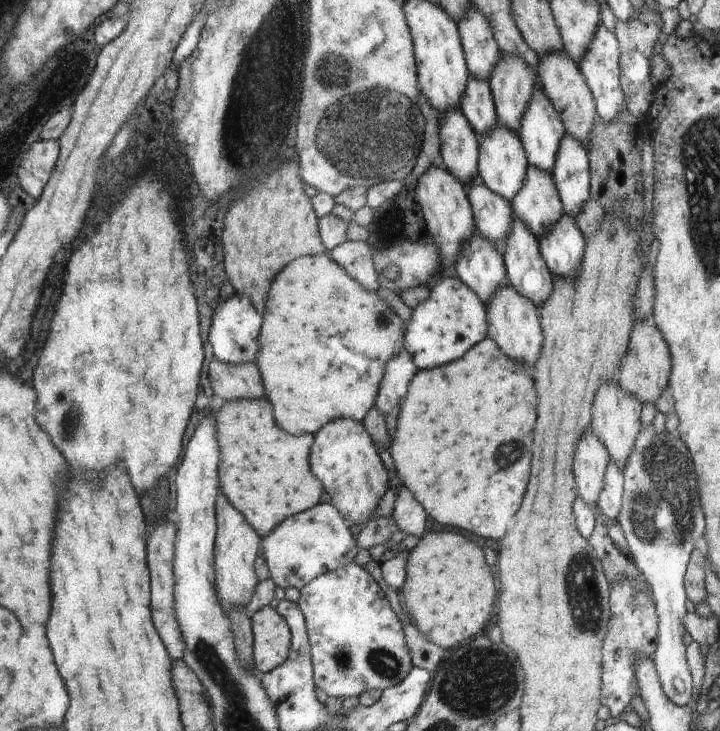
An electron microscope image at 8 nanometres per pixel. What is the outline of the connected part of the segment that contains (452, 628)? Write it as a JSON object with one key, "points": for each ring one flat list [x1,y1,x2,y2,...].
{"points":[[458,532,424,533,407,560,408,578,401,591,405,612,420,632,447,653,466,638,476,636,488,622,496,588,484,552]]}

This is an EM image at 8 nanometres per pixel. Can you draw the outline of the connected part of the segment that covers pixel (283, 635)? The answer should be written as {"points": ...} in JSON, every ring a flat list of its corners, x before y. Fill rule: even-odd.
{"points":[[270,605,253,614,251,625,254,668,262,674,270,672,288,658,291,645,289,626]]}

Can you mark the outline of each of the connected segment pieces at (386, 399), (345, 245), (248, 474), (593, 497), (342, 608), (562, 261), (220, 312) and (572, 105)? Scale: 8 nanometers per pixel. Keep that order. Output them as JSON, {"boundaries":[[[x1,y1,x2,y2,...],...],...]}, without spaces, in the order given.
{"boundaries":[[[404,345,402,351,388,362,386,374,379,388,378,400,375,405,387,416,396,404,400,404,407,393,410,381,417,373,416,365]],[[346,241,333,248,329,255,364,288,376,293,379,273,375,268,372,246,362,241]],[[266,396,218,402,216,414,222,448,219,486,262,538,283,520,318,505,324,487,312,474,310,466,314,436,308,433,296,436,281,429]],[[588,426,575,452,575,477,580,498,596,507,604,488,604,479,611,462,608,448]],[[352,562,335,571,324,572,301,589,297,604,305,618,311,646,311,660,315,663,316,688,328,696,348,698,366,691,384,691,403,682,410,674,413,662,402,624,396,618,384,590,368,576,364,568]],[[564,212,562,218,539,239,543,259,552,274,558,277,573,277,582,266,586,252,586,238,580,232,575,217]],[[235,292,223,299,220,306,214,309,209,330,209,343,212,345,215,358,224,364,254,362,260,350,261,324,261,314,254,308,253,304,250,304,250,300,246,296]],[[565,50,556,51,555,54,540,57,537,78,545,95,551,100,558,116,563,120,565,130,569,135,582,140,587,145,590,134,594,130,593,118,598,114,595,97,589,88,585,76,579,65,567,55]]]}

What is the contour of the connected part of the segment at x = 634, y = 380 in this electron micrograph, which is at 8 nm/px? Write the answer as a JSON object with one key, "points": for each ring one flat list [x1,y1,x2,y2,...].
{"points":[[651,318,635,319,634,330,631,332,629,350,616,376,616,383,624,392,636,395,640,401,650,401,655,404,660,392,670,382,671,353,667,341,658,330]]}

